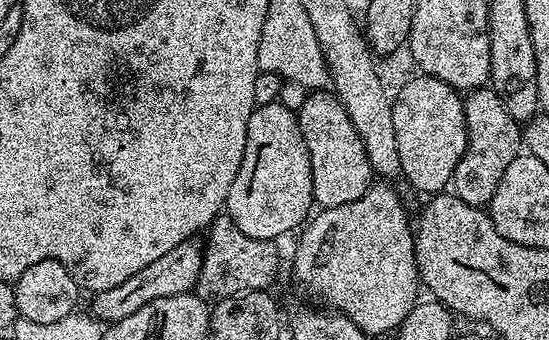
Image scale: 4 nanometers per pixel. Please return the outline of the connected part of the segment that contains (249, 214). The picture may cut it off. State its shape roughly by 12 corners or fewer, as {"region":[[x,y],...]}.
{"region":[[257,106],[227,217],[270,242],[313,206],[297,111]]}

